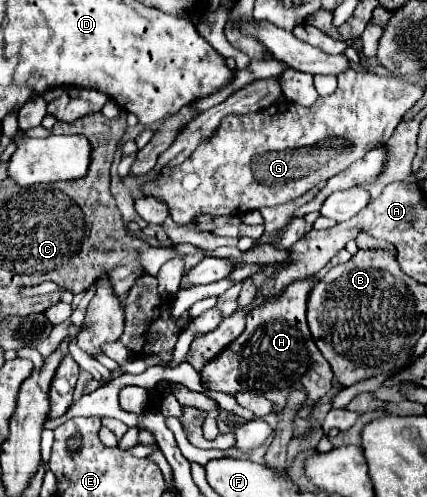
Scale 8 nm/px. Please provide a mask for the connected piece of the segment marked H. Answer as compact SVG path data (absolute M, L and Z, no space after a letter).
M315 278L297 280L283 288L275 300L265 300L259 308L253 308L245 316L245 330L237 340L233 340L215 360L209 360L199 372L201 384L207 390L225 392L235 396L239 392L251 392L255 396L265 396L275 406L283 408L287 404L287 394L301 390L307 394L305 406L317 404L333 384L333 372L307 328L307 296L315 286Z

